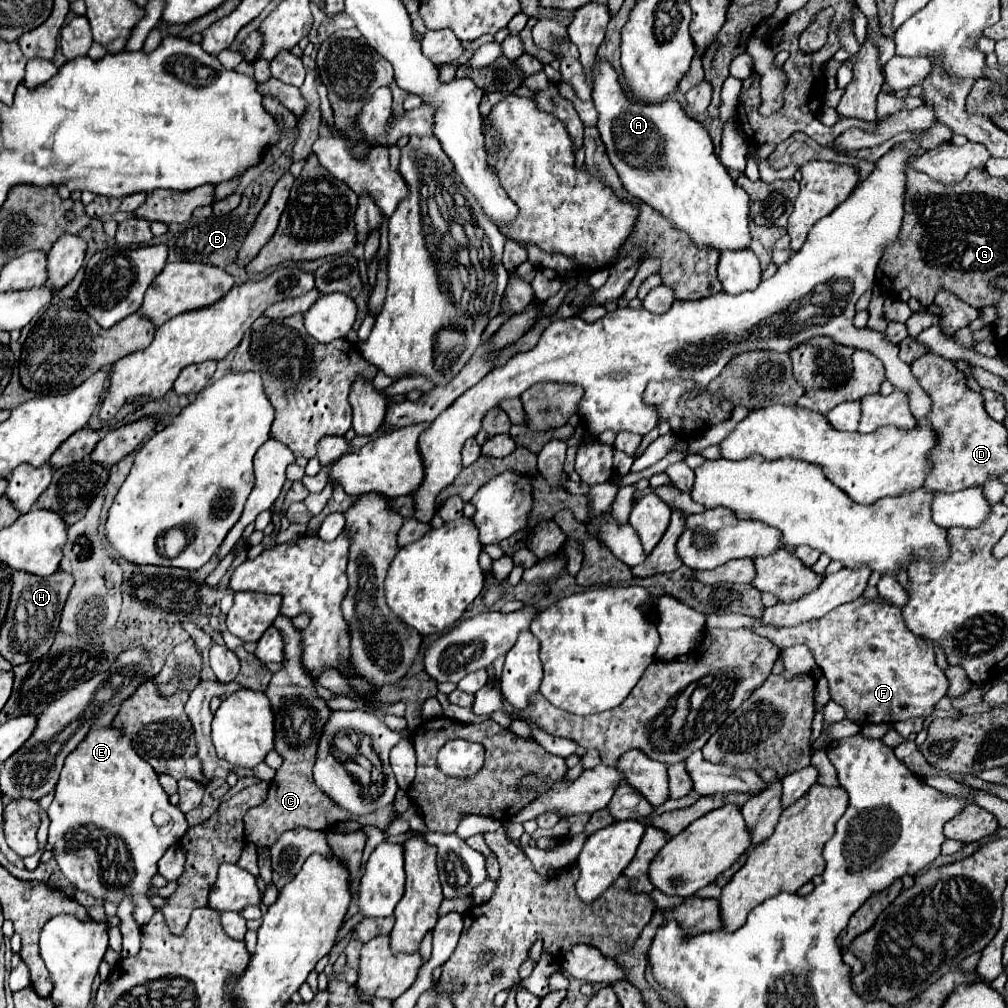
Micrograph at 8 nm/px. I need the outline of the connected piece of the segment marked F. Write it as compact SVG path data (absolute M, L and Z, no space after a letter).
M859 597L851 603L845 603L833 611L829 611L821 619L811 619L811 621L805 621L805 623L799 623L793 627L767 625L759 619L753 619L749 615L739 615L739 613L735 613L735 615L709 615L705 627L725 627L725 629L745 627L745 629L751 629L751 631L767 637L779 649L785 649L785 647L791 647L797 643L805 643L809 649L813 649L815 661L829 681L831 699L845 709L845 715L849 721L855 721L859 725L897 723L897 721L905 721L905 719L913 719L913 717L927 719L933 713L939 699L945 697L945 693L947 693L949 681L947 681L945 673L935 663L933 647L925 639L913 635L907 629L907 623L903 621L901 607L889 603L883 597L875 597L875 599Z

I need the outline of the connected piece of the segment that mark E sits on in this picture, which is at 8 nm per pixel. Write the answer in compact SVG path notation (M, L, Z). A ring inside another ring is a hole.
M111 725L93 727L77 749L69 753L47 815L49 845L71 885L97 899L111 899L113 903L119 903L125 895L131 895L135 901L135 919L139 925L145 925L157 911L147 897L151 877L157 873L157 861L183 837L189 823L185 815L169 803L167 793L157 781L157 773L135 753L131 739L125 737L121 729Z

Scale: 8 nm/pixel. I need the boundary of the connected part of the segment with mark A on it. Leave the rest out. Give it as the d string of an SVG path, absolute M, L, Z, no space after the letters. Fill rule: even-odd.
M595 59L593 63L593 85L591 99L597 109L597 129L607 149L609 161L615 167L623 187L633 197L651 205L665 219L683 229L693 243L713 247L713 249L747 249L751 243L749 233L749 197L747 193L735 185L729 177L727 169L721 165L719 157L713 151L713 143L705 127L691 119L677 101L669 99L659 105L645 105L625 95L619 85L617 71L609 61Z

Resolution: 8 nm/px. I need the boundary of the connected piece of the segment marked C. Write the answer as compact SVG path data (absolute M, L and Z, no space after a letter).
M277 615L273 625L283 633L285 655L283 655L281 669L273 673L273 679L265 693L275 713L275 751L285 761L281 769L277 771L275 779L269 783L267 799L261 805L249 809L243 817L245 837L257 845L257 851L265 851L267 847L271 847L277 841L277 837L289 829L307 827L315 831L325 831L349 819L349 813L333 805L331 797L327 797L313 783L313 763L315 763L315 753L317 753L317 741L321 737L321 731L331 711L327 709L325 701L315 693L313 679L307 677L301 665L301 659L299 659L301 657L301 631L297 631L291 619L283 615Z

